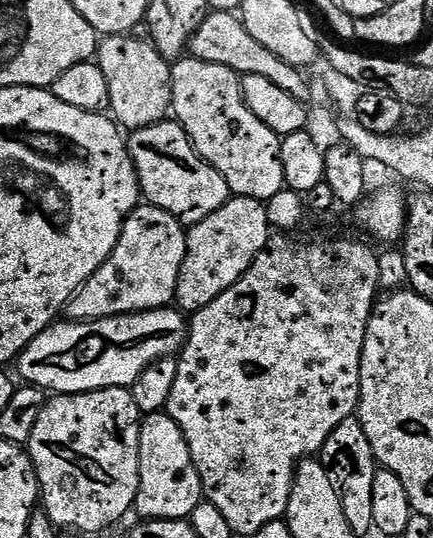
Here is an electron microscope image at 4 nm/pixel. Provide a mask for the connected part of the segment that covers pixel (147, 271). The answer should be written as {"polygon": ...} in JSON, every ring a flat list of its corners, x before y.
{"polygon":[[140,205,123,223,121,237,113,249,111,256,79,287,79,292,68,301,65,315,71,321,104,319,114,315,132,315,135,311,157,311,166,308,174,300,177,289,177,277,181,273,181,265,185,261,187,248,187,231,184,224,179,223,165,209,150,205]]}

